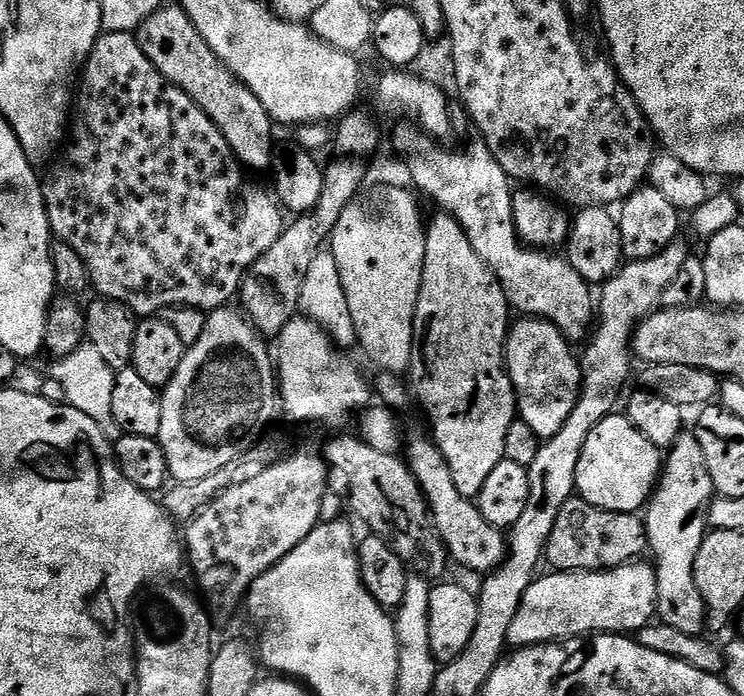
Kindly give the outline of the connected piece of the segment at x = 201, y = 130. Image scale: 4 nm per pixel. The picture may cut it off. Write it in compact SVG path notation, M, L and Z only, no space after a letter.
M104 32L88 56L88 62L82 69L83 76L84 81L78 84L78 99L74 104L74 119L70 124L70 139L67 141L68 149L66 144L59 153L60 161L58 156L55 163L47 169L49 172L43 173L42 176L44 205L53 237L66 242L66 246L74 246L74 250L78 250L82 262L86 262L88 276L92 279L92 288L100 291L97 293L103 299L130 306L130 310L135 312L137 317L152 318L164 308L215 310L231 305L237 299L250 265L258 262L258 258L262 258L262 254L266 254L266 250L270 250L270 246L278 242L278 238L285 230L285 213L279 203L273 199L267 187L259 188L251 180L253 177L237 160L234 150L230 150L226 138L222 138L222 130L218 130L218 126L210 122L205 112L186 93L173 86L153 66L150 58L146 58L146 54L142 54L140 41L133 33Z

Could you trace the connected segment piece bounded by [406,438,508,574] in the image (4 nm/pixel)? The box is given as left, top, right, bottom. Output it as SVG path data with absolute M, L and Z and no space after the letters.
M431 439L416 440L408 448L406 465L428 503L428 512L432 516L432 525L440 536L449 557L456 560L468 572L487 574L499 568L508 554L508 541L505 533L499 528L490 526L478 510L475 499L463 496L454 486L450 468L442 458L440 447Z

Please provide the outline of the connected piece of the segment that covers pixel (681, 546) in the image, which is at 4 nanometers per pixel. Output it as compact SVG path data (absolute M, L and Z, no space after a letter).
M681 434L663 457L656 490L642 519L656 569L656 616L659 623L691 636L701 635L706 628L702 594L698 594L694 582L694 562L706 535L708 506L713 499L712 479L706 470L702 446L695 434Z

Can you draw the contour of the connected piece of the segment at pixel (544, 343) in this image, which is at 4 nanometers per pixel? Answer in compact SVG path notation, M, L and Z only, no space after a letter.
M520 318L508 329L506 363L516 391L518 416L540 442L554 438L566 426L566 418L578 402L580 360L572 348L564 333L543 318Z

